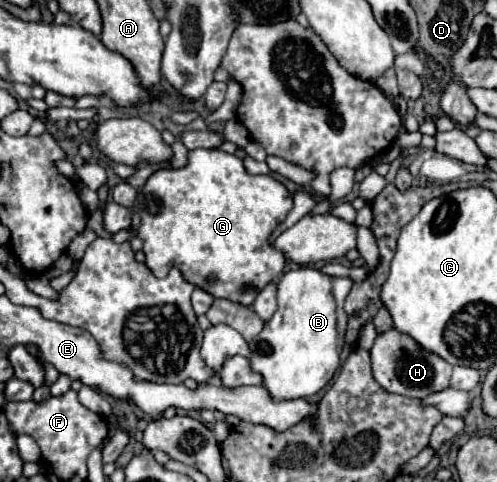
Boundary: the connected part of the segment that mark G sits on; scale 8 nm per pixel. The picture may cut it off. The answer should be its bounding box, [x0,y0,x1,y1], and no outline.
[138,148,292,306]

